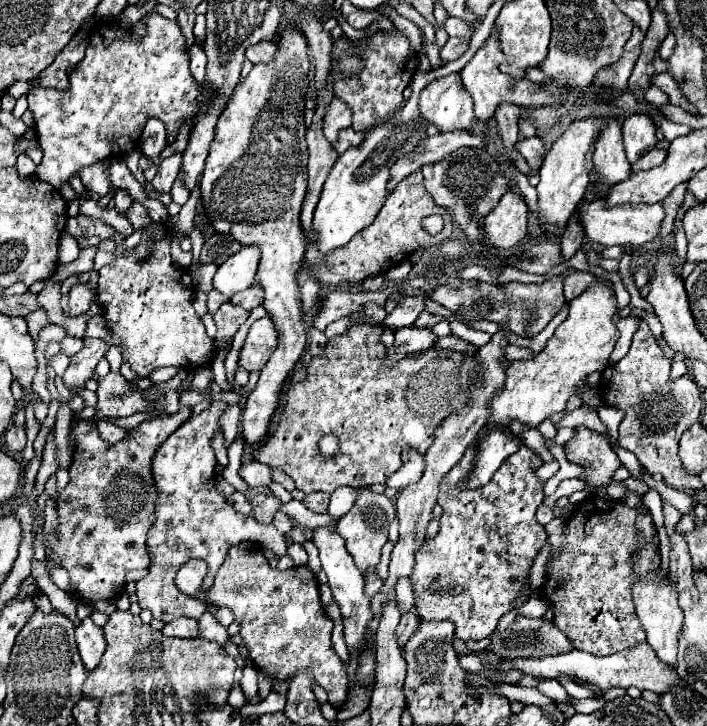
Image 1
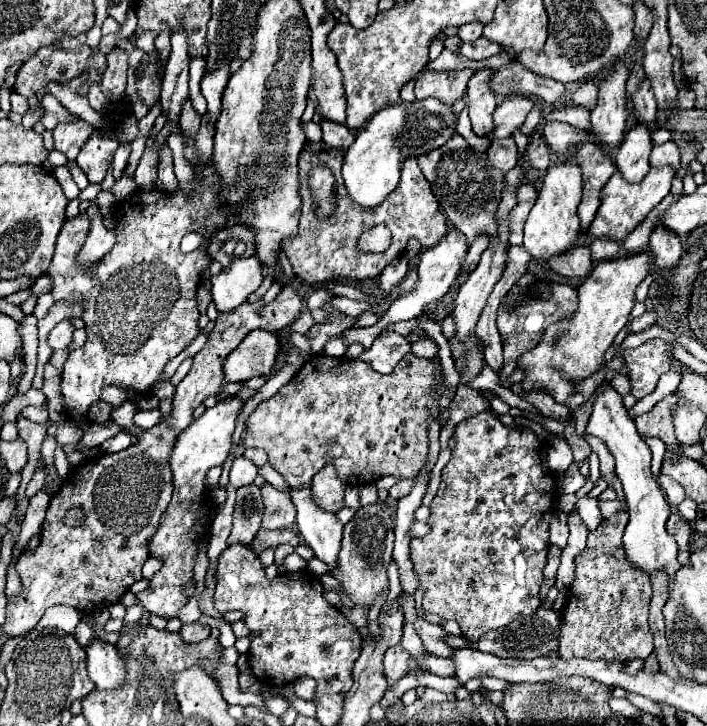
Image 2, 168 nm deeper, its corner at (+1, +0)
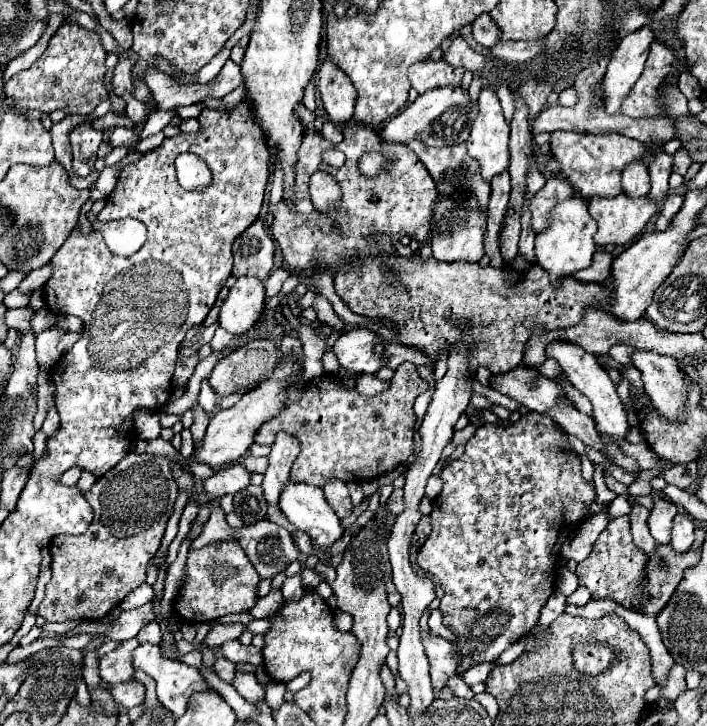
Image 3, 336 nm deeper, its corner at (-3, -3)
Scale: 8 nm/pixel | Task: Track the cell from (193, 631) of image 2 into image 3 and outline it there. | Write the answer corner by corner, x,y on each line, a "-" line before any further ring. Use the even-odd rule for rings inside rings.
213,623
213,627
207,633
203,645
207,645
207,647
219,647
221,643
225,643
229,639
237,639
243,631
245,631
245,625
241,625
241,623
231,623
231,625

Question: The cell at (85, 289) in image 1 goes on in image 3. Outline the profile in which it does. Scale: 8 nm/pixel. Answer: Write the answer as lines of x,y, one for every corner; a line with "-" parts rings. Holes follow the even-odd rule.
51,327
51,329
37,335
35,349
37,349
37,361
41,367
53,367
55,361
61,357
61,353
57,351
57,343
63,333
65,331
59,327

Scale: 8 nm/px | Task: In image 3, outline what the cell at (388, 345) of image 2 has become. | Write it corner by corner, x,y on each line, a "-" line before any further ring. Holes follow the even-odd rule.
351,329
335,341
333,351
343,369
357,375
375,373
379,367
385,367
385,343
383,353
375,353
375,345
379,343
383,343
379,333
369,329

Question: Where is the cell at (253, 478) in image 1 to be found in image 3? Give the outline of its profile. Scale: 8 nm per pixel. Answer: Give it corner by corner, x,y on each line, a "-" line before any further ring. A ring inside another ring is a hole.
241,463
221,469
213,477
203,481
205,493
211,499
219,497
219,495
227,495
227,493
237,493
237,491
245,489
249,483
251,483
251,471
247,471

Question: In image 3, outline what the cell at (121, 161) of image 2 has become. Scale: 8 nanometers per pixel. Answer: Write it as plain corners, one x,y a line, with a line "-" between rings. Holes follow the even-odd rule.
153,110
149,116
144,130
140,133
140,139
148,137
150,134
157,134
161,132
167,125
169,125
171,119
176,115
174,110

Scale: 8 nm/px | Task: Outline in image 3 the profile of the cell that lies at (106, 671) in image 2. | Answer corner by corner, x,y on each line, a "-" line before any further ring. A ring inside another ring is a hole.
131,679
129,683
109,685
109,693
113,695
115,703
123,705
125,709
139,705
145,699
145,687
139,685
139,681
135,681
135,679

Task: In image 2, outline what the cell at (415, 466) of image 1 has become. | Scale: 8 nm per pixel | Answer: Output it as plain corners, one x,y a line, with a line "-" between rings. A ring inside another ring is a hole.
399,480
391,490
389,490
389,498
393,500
401,500
403,496
407,496
413,488
413,480

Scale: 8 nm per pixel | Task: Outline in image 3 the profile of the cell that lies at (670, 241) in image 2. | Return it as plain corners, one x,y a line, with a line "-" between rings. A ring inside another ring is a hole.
669,195
669,197
665,199
665,203
663,203
661,211
659,211
657,223
655,223
657,231
665,231
665,229
671,225
671,221
673,221
673,217
677,215
677,211
681,209
681,205
683,205
683,197
681,197
681,195

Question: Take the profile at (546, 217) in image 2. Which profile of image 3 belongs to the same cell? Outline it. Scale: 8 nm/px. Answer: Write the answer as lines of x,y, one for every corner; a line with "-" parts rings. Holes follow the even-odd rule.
573,195
553,207
549,213
549,227
547,231
537,233
535,237
535,257
537,265
549,271
551,281
555,283
561,277
567,277
579,269
589,267
593,253
595,253
595,243
593,243
593,233
597,231
597,223
591,219
587,211
587,203
579,197

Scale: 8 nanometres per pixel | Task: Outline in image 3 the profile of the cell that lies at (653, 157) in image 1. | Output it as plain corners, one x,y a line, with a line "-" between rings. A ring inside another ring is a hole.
679,149
679,151
673,153
673,167
671,167
673,173
685,175
685,171
687,171
689,165
691,165
691,159
689,159
689,155
687,155
685,149

